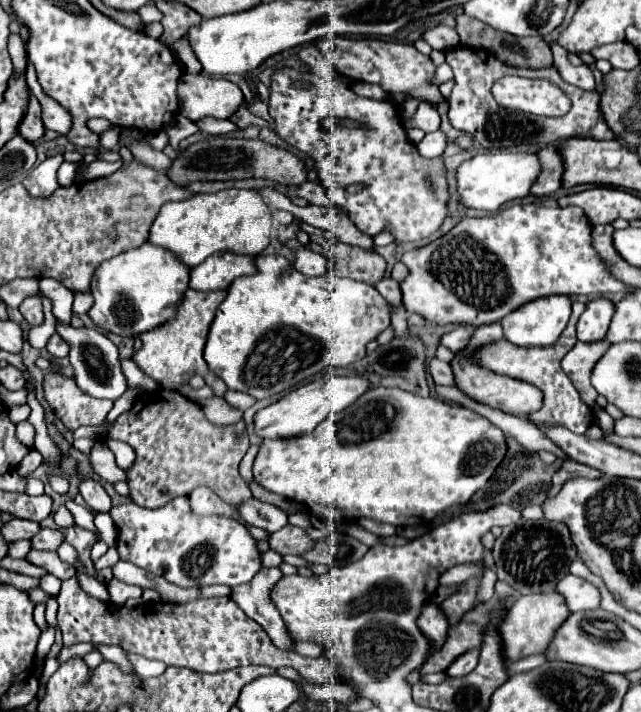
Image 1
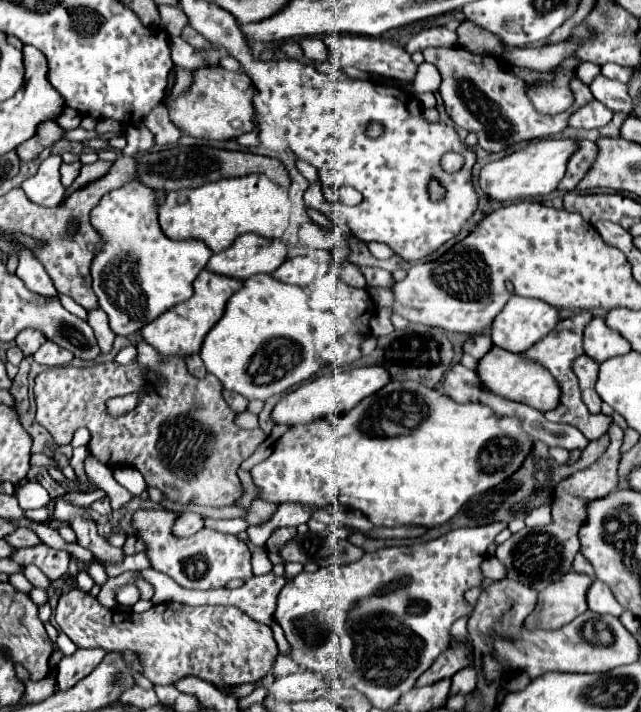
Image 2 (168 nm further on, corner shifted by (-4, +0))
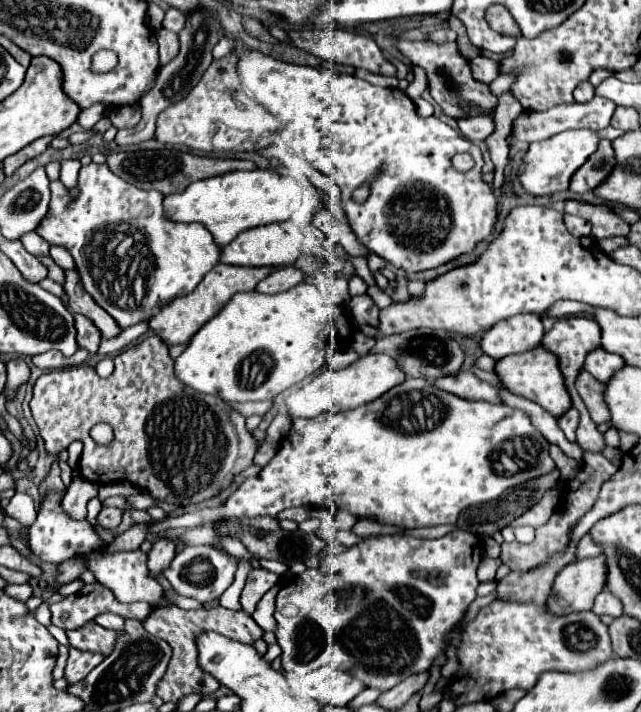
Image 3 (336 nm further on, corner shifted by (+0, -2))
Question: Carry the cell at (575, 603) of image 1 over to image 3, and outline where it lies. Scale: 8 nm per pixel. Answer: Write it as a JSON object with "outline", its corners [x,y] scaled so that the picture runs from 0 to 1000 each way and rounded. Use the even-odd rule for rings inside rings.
{"outline":[[[936,831],[927,843],[927,851],[924,851],[924,860],[939,865],[939,862],[949,862],[949,865],[970,865],[970,848],[964,846],[964,840],[958,840],[952,831]]]}

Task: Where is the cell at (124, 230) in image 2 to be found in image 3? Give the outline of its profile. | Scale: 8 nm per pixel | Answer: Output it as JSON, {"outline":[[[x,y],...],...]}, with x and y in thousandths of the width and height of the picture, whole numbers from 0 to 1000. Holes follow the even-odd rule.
{"outline":[[[137,230],[125,236],[125,272],[119,281],[109,281],[100,258],[94,253],[78,258],[81,281],[72,309],[62,312],[56,326],[75,337],[78,343],[97,343],[109,351],[119,379],[128,390],[131,407],[150,421],[153,430],[159,430],[187,461],[209,458],[215,452],[231,452],[237,444],[243,444],[259,427],[271,421],[271,416],[290,416],[296,413],[318,385],[331,379],[340,371],[343,348],[334,346],[331,329],[315,315],[275,315],[253,303],[253,272],[246,267],[222,267],[197,253],[184,250],[165,230]],[[203,329],[209,337],[209,346],[203,348],[203,357],[178,357],[181,348],[181,331],[184,343]]]}

